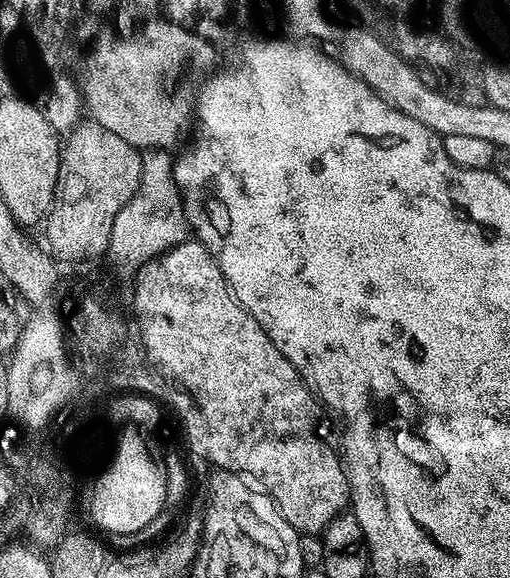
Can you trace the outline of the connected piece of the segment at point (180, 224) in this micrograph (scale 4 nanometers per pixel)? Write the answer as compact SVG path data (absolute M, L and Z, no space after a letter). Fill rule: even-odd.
M147 149L141 157L142 177L138 190L116 215L107 252L108 259L117 265L126 265L130 271L138 270L147 262L157 260L168 249L182 245L191 233L189 222L185 220L181 191L173 178L174 158L170 150Z

